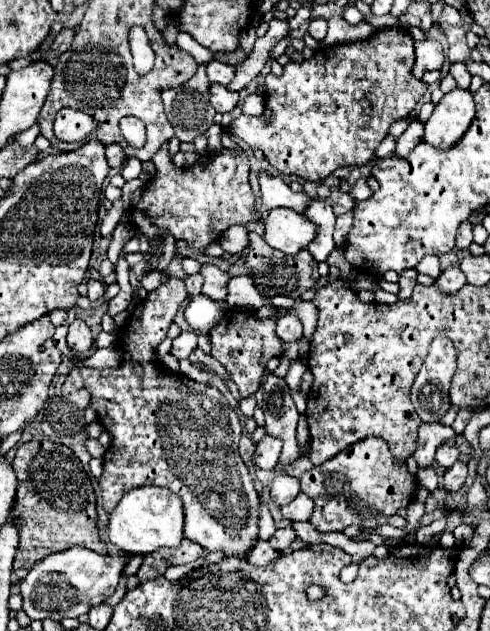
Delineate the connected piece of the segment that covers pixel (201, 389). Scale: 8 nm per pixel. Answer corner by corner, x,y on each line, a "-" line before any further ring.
171,278
157,290
149,292
147,298
135,306
133,318
119,330
117,346
123,350
123,362
117,368
105,370
73,368
65,378
61,392
67,394
75,390
89,390
89,406
97,412
99,424
113,436
109,452
103,458
105,466
99,478
103,508
107,512
111,512
117,506
125,492
137,486
165,486
171,492
175,492
183,502
185,538
201,544
207,552
223,550
225,556
245,558
247,550
257,540
259,496
253,488
253,480
247,472
247,466
237,452
237,442
241,438
239,416
213,384
195,382
183,374
163,370
157,364
157,346
167,336
177,308
185,298
187,290
181,278

